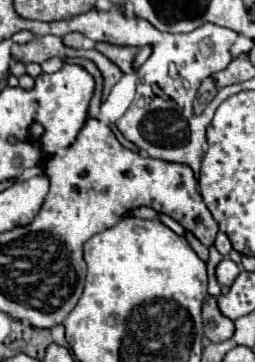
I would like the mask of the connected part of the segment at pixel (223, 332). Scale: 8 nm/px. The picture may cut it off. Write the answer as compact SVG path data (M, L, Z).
M208 296L204 300L202 320L204 320L204 334L208 340L224 342L224 340L230 340L234 336L234 330L236 330L234 322L218 310L216 296Z

